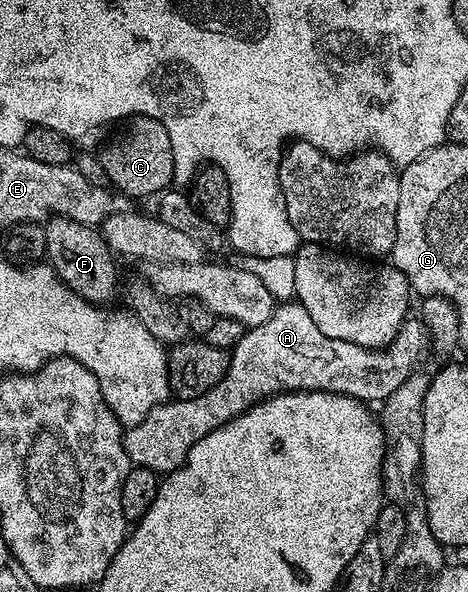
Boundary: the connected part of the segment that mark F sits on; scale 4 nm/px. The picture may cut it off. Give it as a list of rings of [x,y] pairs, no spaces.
[[[53,217],[43,224],[46,233],[47,262],[58,273],[71,291],[88,303],[108,305],[116,295],[117,256],[108,248],[103,234],[97,228],[87,227],[78,221]]]

